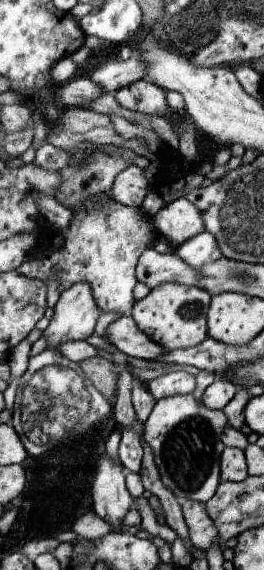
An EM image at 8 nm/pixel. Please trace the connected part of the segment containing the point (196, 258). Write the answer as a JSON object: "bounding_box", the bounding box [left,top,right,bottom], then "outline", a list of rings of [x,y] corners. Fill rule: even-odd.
{"bounding_box":[173,232,223,267],"outline":[[[209,232],[200,233],[173,250],[181,261],[191,267],[201,267],[201,265],[213,263],[223,256],[218,241],[215,241],[215,237]]]}

